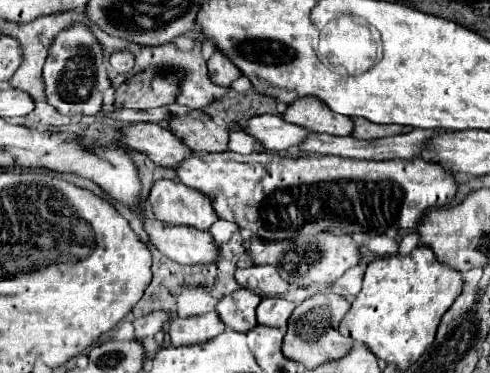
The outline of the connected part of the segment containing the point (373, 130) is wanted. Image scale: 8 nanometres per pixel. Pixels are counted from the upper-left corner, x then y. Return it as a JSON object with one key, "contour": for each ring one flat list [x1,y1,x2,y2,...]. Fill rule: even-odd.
{"contour":[[351,118,355,128,353,136,359,140,377,140,377,138,387,138,387,136,397,136,397,134,407,134,413,128,409,126,399,126,399,124,373,124,363,118]]}

